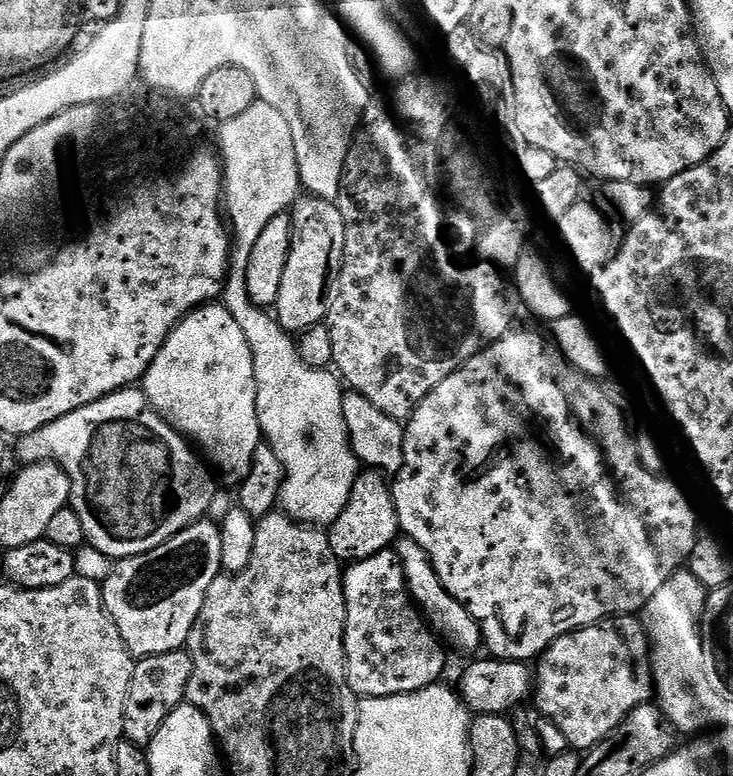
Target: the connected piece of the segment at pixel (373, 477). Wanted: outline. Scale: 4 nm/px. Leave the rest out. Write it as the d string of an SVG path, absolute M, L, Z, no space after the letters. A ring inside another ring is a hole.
M367 469L357 475L346 509L329 527L328 533L331 552L342 564L365 561L366 558L372 558L378 553L389 551L394 546L392 545L394 540L399 538L401 533L400 523L398 522L397 508L394 506L392 498L391 485L383 473L376 469Z

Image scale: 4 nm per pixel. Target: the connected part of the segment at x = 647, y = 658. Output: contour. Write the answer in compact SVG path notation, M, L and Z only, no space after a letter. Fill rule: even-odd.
M632 618L627 621L628 640L615 628L615 623L591 624L577 632L566 634L551 644L534 664L534 705L543 719L554 722L562 734L566 734L569 749L577 748L580 754L600 744L638 706L649 703L654 696L652 657L648 632L644 621Z

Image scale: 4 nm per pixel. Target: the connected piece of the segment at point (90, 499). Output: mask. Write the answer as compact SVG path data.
M116 418L100 424L90 440L84 464L84 502L70 504L82 522L84 539L97 553L110 540L144 542L162 532L168 520L176 514L174 502L174 456L170 444L150 426L132 420Z

